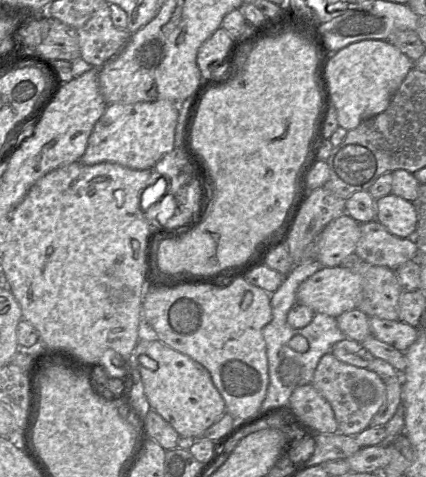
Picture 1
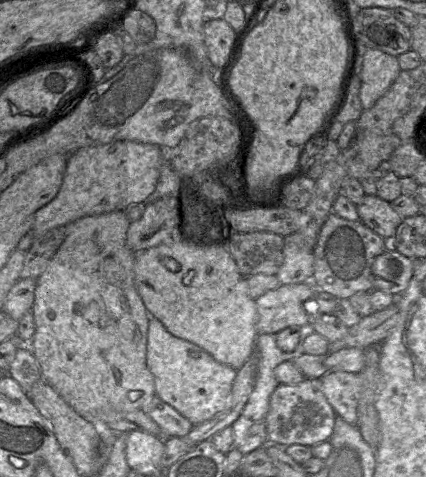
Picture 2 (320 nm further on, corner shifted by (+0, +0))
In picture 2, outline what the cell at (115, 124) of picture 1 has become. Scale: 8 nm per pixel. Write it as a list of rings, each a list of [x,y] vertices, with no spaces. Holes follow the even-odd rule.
[[[126,140],[115,141],[115,142],[111,142],[111,143],[103,144],[103,145],[84,147],[84,148],[77,150],[73,154],[70,154],[68,156],[66,171],[65,171],[63,182],[62,182],[62,185],[60,187],[58,194],[48,204],[41,207],[39,210],[35,212],[32,228],[30,232],[22,239],[22,244],[19,246],[19,248],[25,250],[25,257],[26,257],[26,252],[27,252],[28,247],[31,244],[31,241],[34,238],[41,237],[49,230],[52,230],[57,227],[65,227],[69,223],[74,222],[82,217],[99,215],[99,214],[109,213],[109,212],[118,211],[118,210],[125,211],[131,205],[145,204],[145,202],[150,197],[150,195],[155,191],[158,180],[161,175],[161,171],[165,164],[166,164],[166,151],[160,148],[159,146],[154,145],[154,144],[140,143],[140,142],[126,141]]]

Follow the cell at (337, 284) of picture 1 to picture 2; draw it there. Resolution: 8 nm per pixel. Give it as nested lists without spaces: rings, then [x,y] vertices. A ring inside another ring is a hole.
[[[311,281],[284,284],[256,299],[258,334],[277,334],[287,327],[307,325],[304,302],[313,298],[316,291]]]

